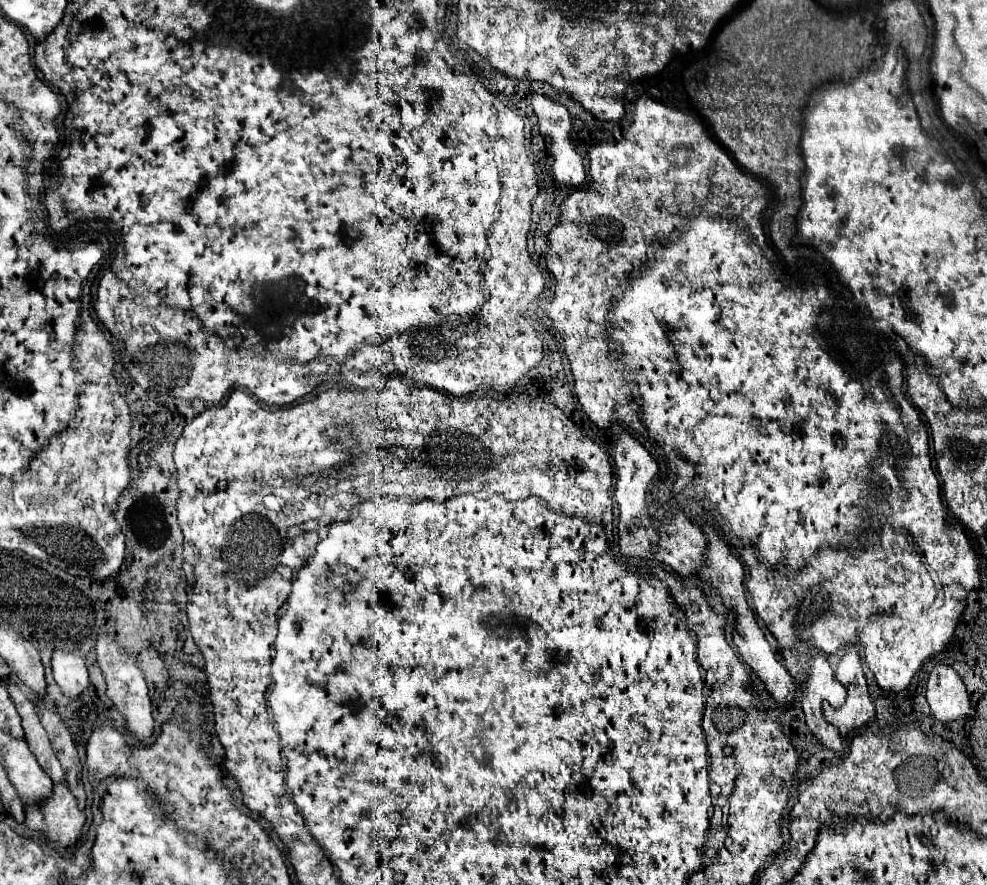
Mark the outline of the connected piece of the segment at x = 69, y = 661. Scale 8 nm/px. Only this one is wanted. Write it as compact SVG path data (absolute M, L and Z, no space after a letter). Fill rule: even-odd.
M53 648L51 668L53 668L53 678L59 684L61 692L71 700L77 700L77 696L89 684L85 660L71 648Z

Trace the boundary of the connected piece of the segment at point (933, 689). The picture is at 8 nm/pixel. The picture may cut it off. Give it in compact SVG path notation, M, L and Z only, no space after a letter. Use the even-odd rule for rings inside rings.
M937 664L929 672L927 702L933 716L941 722L951 722L969 714L969 696L961 676L951 666Z

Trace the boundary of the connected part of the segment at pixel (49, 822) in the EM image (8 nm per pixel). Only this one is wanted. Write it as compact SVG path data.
M53 784L53 794L39 804L25 806L25 824L45 832L55 848L65 848L77 842L85 824L85 814L77 808L77 800L69 786Z

